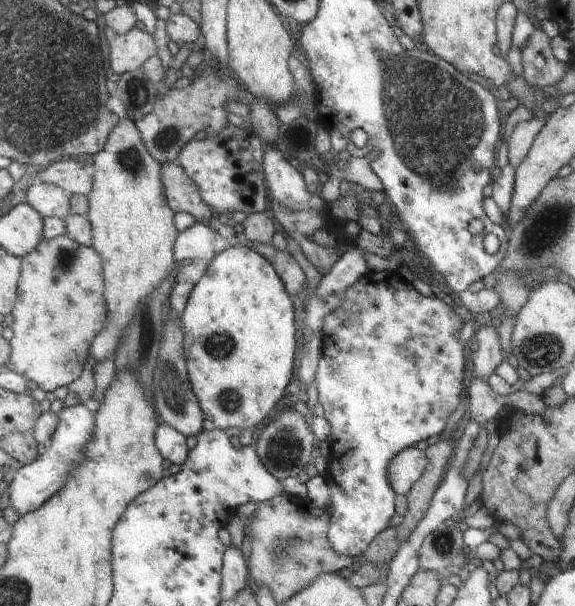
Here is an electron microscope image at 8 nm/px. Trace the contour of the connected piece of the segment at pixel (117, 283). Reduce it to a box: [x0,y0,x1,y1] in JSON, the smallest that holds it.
[87,117,179,362]

